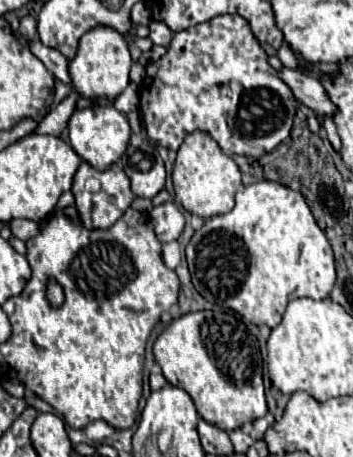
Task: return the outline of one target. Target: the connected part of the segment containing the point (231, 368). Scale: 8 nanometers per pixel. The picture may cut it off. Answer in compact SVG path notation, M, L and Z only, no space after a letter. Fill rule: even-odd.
M202 310L202 312L190 312L190 314L180 316L154 342L154 358L158 366L162 368L164 378L172 386L182 388L190 394L198 414L206 422L226 432L232 432L244 426L246 422L254 422L268 414L268 406L264 398L264 384L262 384L262 358L260 358L258 340L254 334L246 330L244 322L232 312L214 314L212 310Z

